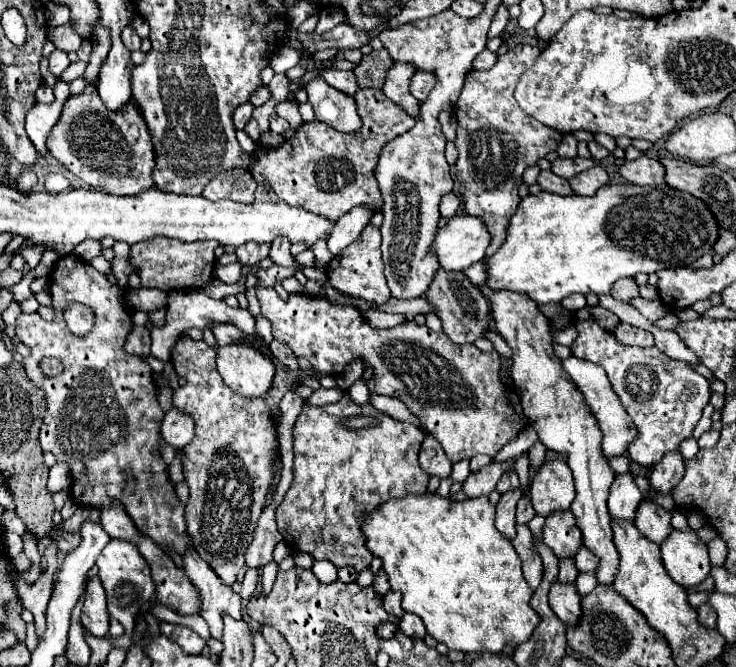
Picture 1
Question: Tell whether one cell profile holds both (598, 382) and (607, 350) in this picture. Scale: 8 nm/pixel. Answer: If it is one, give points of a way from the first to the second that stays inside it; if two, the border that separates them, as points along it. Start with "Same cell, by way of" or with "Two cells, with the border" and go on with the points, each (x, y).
Two cells, with the border (572, 354), (580, 359), (587, 359), (597, 366), (602, 366), (610, 380), (614, 393), (620, 398), (633, 425)

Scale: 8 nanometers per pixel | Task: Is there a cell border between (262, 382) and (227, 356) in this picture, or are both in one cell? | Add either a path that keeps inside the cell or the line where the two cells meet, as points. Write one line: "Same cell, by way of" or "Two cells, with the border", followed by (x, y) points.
Same cell, by way of (245, 369)

